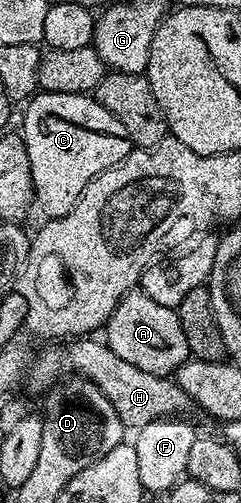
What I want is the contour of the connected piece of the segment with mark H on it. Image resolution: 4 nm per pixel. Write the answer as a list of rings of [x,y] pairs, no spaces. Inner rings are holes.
[[[74,339],[63,349],[46,349],[38,358],[29,362],[24,378],[25,388],[30,388],[38,395],[45,394],[46,390],[57,385],[67,375],[77,375],[86,377],[116,407],[116,415],[120,415],[123,426],[127,430],[137,431],[148,427],[148,423],[159,421],[165,417],[176,417],[186,415],[189,409],[195,408],[194,401],[185,391],[179,387],[177,380],[160,375],[148,375],[148,371],[140,371],[140,367],[132,367],[128,359],[120,359],[116,351],[112,351],[110,346],[101,340],[94,339]]]

